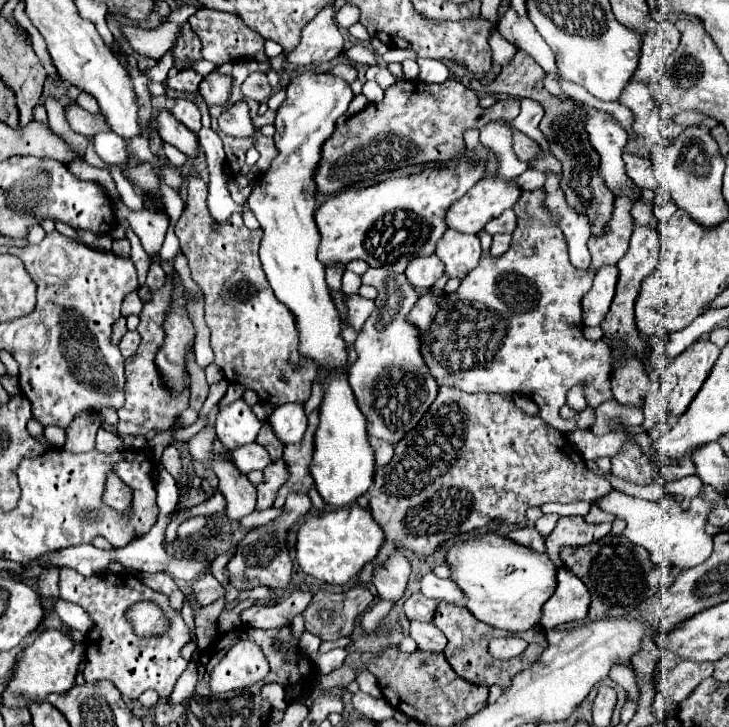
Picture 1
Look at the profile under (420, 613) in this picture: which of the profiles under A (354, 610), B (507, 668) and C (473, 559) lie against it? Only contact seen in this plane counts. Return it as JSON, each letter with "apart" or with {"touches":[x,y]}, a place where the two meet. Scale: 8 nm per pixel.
{"A":"apart","B":{"touches":[435,611]},"C":"apart"}

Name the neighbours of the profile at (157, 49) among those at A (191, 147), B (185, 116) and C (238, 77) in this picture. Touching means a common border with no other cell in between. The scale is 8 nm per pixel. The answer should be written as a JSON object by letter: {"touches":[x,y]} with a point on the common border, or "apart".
{"A":"apart","B":"apart","C":"apart"}

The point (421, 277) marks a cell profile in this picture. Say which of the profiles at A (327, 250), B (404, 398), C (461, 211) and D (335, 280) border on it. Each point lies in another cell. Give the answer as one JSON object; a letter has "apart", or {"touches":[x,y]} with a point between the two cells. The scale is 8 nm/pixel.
{"A":{"touches":[416,258]},"B":{"touches":[408,280]},"C":"apart","D":"apart"}

